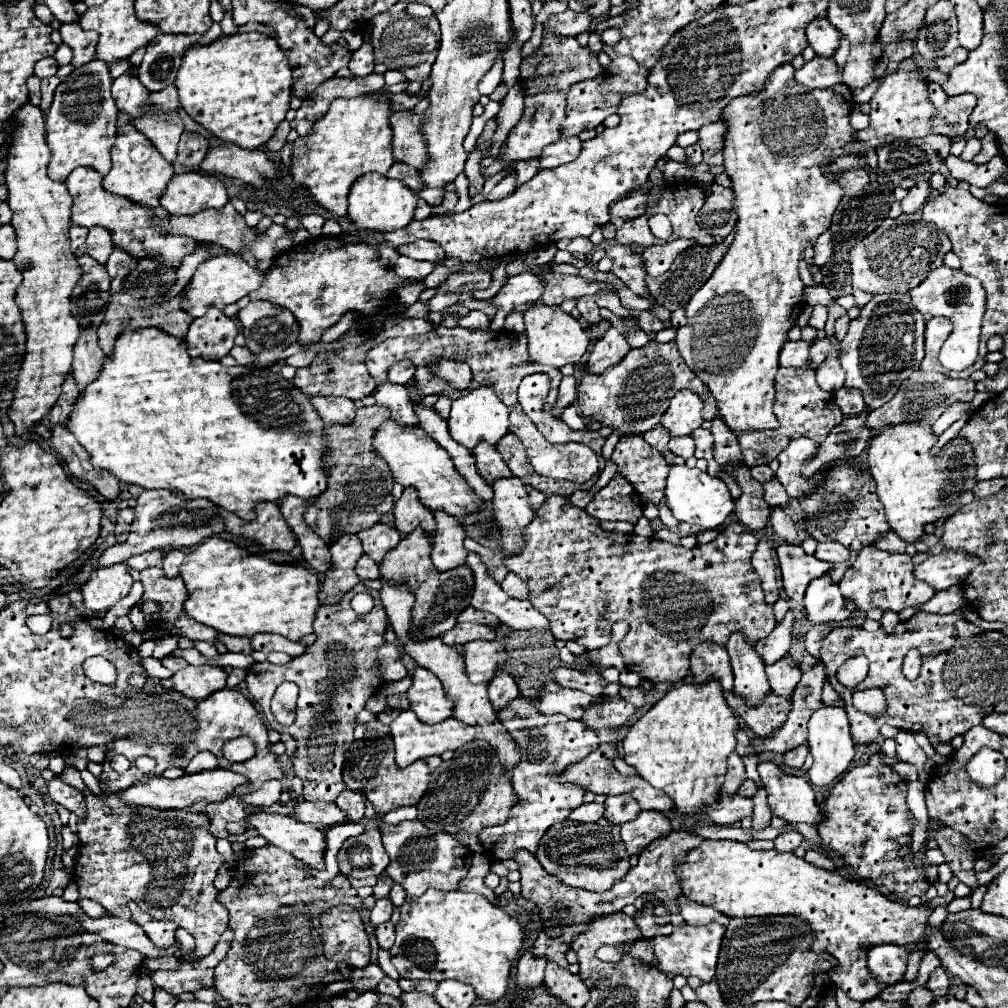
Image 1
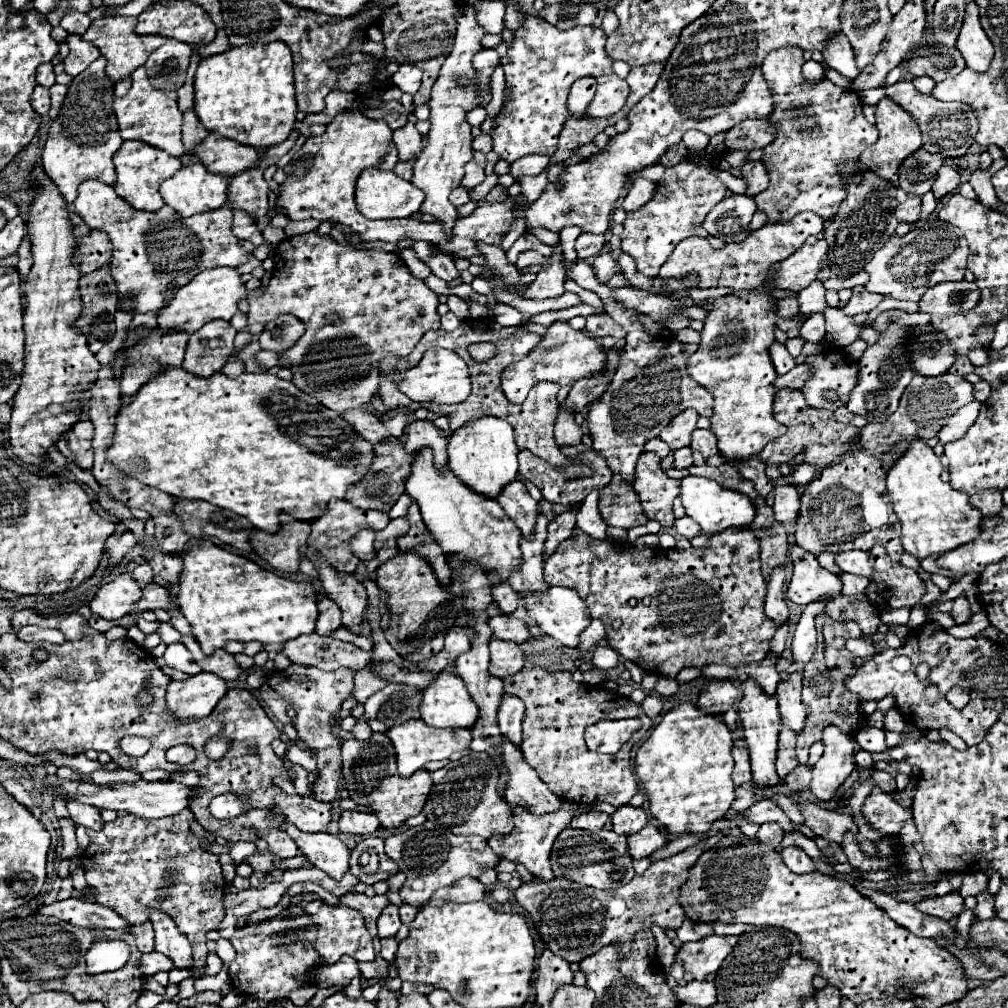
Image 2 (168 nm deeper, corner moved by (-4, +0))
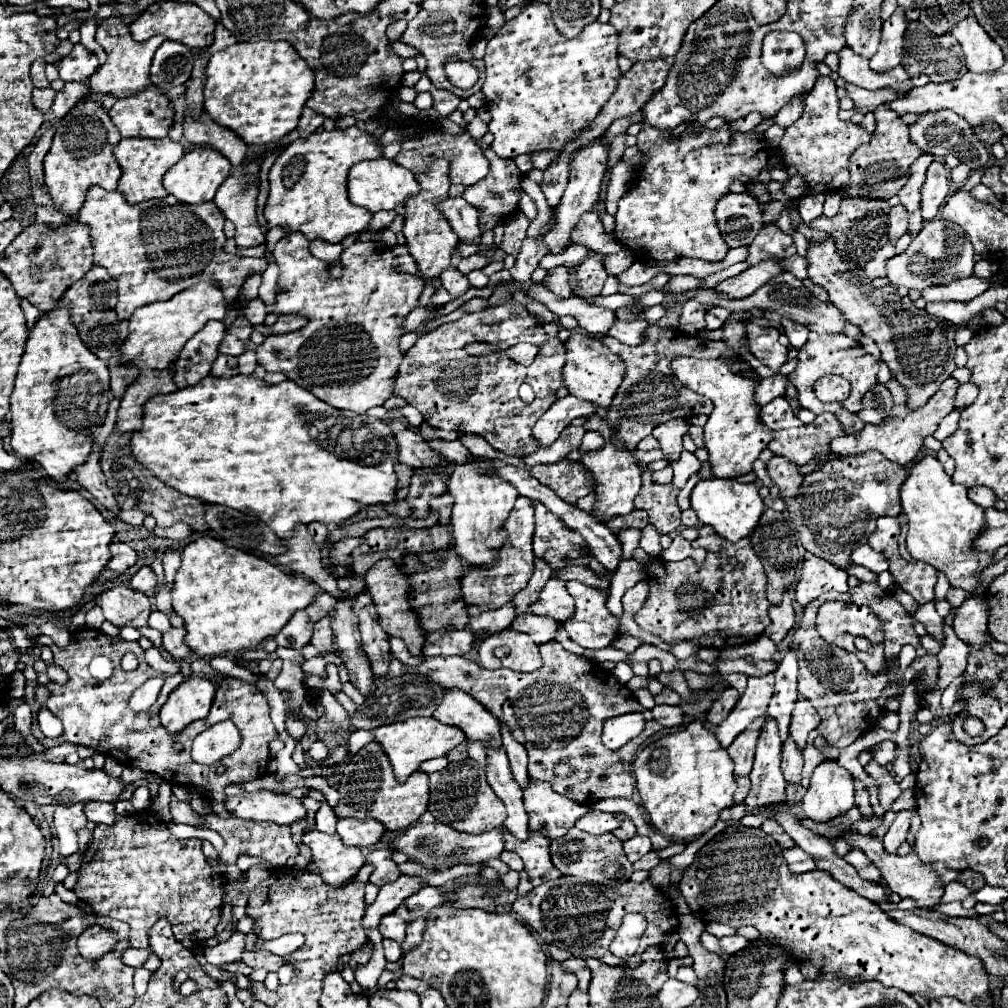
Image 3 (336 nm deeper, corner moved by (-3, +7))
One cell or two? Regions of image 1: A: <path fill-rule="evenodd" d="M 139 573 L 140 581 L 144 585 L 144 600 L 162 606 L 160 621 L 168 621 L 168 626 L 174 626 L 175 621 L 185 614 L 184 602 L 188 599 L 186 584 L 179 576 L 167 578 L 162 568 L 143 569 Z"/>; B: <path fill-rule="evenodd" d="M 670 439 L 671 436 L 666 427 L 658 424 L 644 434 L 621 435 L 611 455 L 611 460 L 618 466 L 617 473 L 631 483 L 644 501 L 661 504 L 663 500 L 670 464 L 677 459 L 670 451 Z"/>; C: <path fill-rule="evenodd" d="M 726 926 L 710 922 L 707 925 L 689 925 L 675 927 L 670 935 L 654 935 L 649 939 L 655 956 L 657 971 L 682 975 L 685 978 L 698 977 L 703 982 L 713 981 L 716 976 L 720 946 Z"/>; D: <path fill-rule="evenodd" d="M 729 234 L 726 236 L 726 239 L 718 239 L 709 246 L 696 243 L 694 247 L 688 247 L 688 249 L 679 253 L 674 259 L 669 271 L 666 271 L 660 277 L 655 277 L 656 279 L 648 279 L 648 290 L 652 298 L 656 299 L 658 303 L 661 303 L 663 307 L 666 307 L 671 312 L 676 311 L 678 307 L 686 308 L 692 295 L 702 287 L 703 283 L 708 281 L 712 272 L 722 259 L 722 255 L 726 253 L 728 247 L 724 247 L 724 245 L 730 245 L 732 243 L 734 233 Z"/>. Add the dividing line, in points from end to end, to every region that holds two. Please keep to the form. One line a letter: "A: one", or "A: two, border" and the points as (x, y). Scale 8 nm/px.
A: one
B: two, border (643, 434), (643, 438), (656, 448), (669, 464)
C: one
D: one

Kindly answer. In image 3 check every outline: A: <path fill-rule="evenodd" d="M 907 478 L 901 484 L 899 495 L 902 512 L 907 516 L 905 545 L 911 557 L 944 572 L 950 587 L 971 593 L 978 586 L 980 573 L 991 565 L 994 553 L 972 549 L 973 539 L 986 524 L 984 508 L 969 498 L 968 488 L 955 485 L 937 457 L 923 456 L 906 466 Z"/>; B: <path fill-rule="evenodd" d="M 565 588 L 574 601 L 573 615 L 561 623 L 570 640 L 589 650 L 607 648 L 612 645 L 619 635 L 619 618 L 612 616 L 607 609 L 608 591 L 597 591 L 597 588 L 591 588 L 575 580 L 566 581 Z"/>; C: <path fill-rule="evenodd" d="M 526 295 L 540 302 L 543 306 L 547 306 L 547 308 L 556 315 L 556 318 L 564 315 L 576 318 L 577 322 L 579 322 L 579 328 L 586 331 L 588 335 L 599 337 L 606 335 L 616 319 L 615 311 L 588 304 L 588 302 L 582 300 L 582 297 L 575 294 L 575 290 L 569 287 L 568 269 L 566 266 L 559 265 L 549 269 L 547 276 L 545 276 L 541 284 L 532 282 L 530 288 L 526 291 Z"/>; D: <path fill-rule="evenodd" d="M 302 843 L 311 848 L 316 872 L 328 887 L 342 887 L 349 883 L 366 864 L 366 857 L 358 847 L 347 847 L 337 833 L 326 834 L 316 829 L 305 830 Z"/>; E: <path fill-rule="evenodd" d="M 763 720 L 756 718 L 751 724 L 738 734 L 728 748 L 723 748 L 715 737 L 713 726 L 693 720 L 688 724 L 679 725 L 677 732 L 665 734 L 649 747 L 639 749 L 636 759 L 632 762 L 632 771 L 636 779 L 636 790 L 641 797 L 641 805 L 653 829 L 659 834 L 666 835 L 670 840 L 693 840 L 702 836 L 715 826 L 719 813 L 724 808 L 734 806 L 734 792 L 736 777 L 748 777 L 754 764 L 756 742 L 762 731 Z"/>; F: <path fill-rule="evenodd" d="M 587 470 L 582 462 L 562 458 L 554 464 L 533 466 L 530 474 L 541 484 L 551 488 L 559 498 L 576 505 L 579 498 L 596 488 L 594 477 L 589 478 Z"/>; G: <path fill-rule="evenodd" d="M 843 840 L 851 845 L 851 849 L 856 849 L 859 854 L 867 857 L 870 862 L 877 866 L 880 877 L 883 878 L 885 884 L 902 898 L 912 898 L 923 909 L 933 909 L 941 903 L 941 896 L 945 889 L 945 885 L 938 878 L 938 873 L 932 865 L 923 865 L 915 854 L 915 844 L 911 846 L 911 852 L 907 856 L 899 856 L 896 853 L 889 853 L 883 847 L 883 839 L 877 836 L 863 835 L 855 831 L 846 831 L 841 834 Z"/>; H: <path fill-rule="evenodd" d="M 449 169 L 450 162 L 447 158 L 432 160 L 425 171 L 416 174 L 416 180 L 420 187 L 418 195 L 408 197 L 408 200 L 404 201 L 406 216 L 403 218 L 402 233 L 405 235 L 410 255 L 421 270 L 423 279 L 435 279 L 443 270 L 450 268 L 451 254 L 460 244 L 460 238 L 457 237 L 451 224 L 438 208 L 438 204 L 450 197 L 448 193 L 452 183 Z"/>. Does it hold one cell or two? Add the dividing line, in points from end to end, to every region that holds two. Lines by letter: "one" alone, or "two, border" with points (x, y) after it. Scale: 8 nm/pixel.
A: one
B: one
C: two, border (541, 283), (560, 297), (568, 297), (575, 294)
D: one
E: two, border (726, 748), (733, 764), (733, 773), (736, 776)
F: one
G: one
H: one

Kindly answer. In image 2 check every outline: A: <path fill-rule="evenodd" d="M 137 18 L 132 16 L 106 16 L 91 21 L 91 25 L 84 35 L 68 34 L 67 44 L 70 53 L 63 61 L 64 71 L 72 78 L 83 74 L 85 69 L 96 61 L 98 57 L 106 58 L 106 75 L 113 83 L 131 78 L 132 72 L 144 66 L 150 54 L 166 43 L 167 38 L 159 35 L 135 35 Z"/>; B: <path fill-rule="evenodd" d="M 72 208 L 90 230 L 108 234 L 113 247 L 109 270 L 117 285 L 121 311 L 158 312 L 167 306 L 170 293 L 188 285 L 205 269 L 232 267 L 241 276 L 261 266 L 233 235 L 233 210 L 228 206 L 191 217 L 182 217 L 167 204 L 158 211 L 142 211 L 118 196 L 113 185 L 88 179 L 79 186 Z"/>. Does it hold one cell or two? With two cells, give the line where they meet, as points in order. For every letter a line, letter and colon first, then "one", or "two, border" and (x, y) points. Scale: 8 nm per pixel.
A: two, border (80, 36), (91, 42), (101, 55)
B: one

